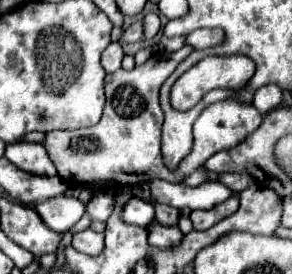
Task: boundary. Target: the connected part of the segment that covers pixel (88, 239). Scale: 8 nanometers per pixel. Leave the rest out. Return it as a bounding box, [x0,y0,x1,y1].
[72,228,104,256]

